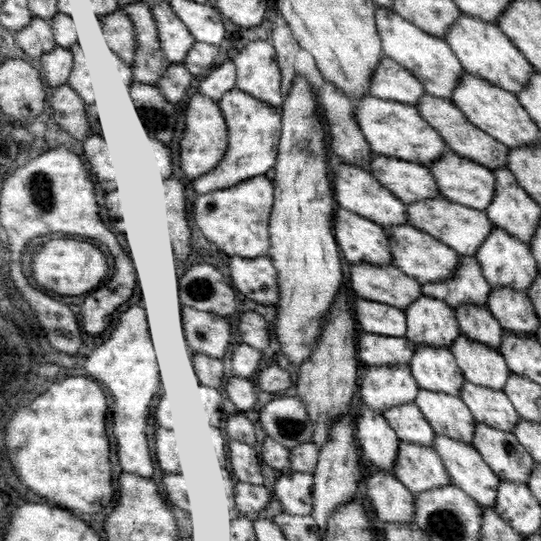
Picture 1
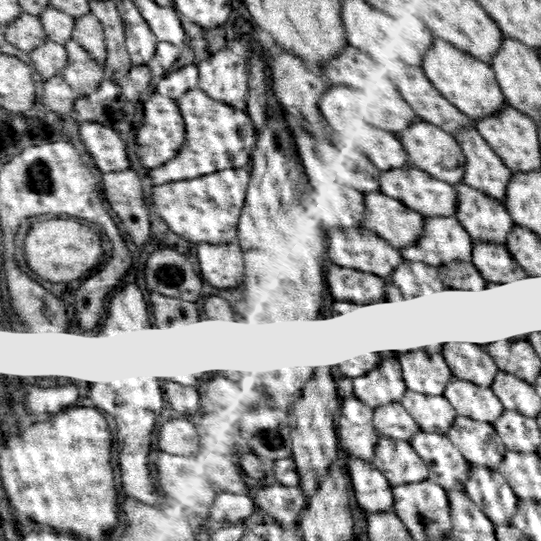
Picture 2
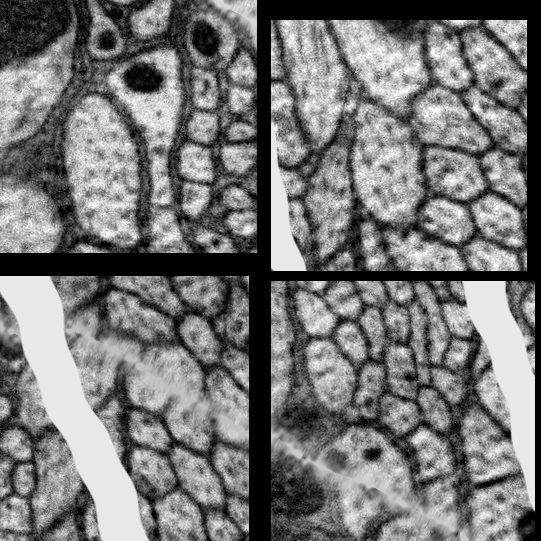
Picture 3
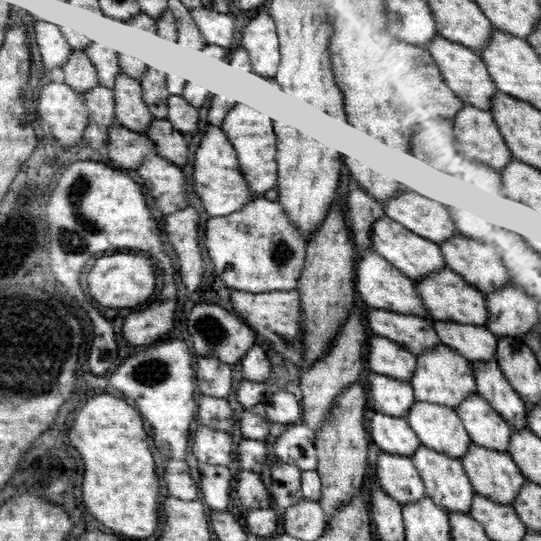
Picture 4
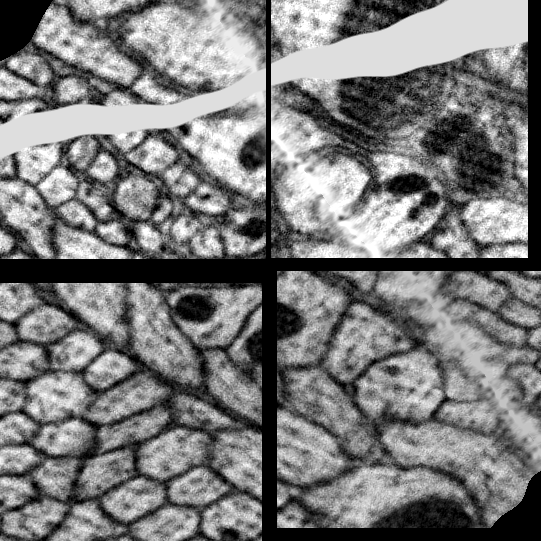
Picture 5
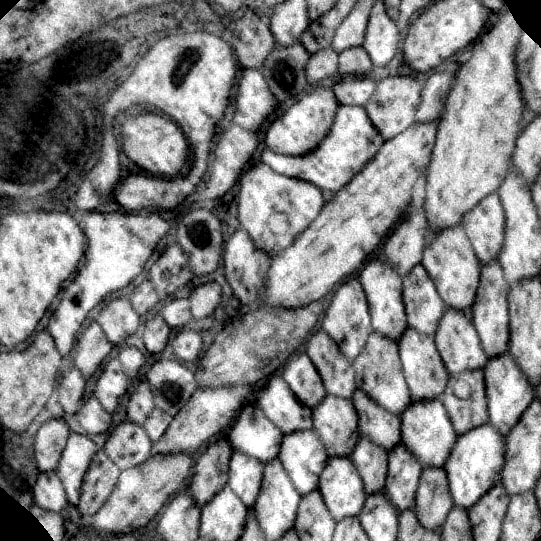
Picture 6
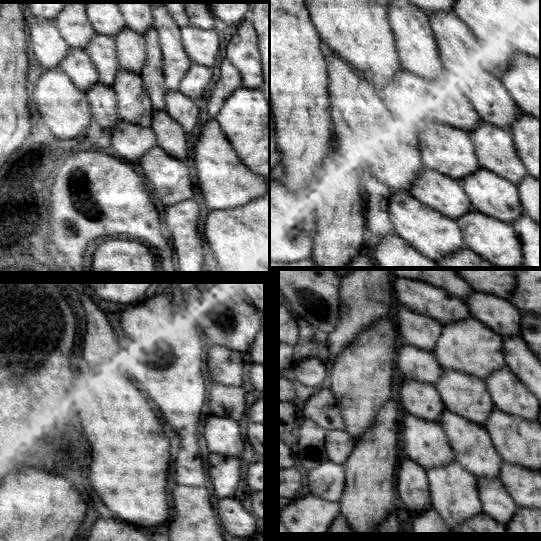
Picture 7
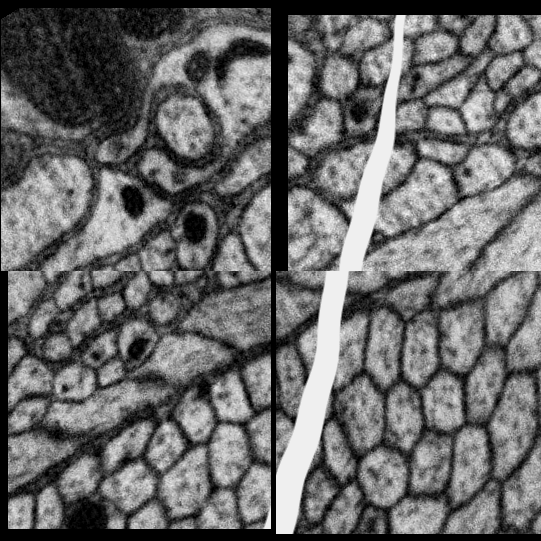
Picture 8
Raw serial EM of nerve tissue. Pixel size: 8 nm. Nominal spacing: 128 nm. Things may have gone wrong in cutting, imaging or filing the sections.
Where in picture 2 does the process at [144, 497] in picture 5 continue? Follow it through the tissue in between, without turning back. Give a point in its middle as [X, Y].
[432, 198]

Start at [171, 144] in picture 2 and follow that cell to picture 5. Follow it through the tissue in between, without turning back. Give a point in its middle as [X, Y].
[362, 335]

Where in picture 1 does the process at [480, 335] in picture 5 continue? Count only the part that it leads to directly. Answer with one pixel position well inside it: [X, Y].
[178, 39]

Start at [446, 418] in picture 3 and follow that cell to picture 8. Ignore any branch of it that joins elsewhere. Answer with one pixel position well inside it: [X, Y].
[361, 113]

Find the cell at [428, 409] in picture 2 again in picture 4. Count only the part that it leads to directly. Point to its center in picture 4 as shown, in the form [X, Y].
[447, 483]

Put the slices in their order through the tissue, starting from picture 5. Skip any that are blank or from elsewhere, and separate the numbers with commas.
5, 3, 7, 4, 8, 6, 1, 2

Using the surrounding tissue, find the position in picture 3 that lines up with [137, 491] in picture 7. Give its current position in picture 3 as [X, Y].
[103, 211]

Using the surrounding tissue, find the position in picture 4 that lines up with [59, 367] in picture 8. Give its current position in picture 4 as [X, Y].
[274, 527]

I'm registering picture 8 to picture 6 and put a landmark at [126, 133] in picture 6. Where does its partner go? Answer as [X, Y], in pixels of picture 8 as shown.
[152, 97]

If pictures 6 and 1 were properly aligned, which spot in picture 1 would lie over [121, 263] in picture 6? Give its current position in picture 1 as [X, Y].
[146, 372]

